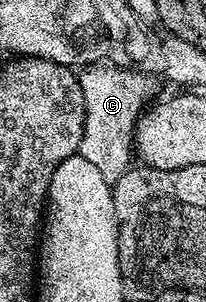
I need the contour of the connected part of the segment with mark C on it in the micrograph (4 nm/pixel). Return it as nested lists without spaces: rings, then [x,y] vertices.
[[[95,65],[79,72],[83,95],[83,133],[78,153],[97,166],[98,173],[113,184],[131,166],[135,123],[158,91],[157,76],[139,69]]]

